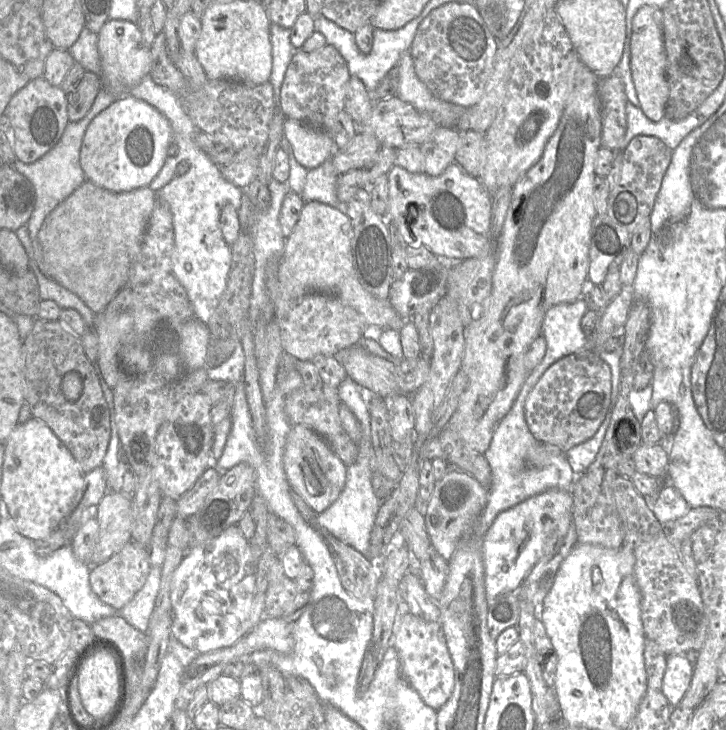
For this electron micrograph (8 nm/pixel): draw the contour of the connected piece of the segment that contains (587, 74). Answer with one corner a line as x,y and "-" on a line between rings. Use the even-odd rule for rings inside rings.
584,66
582,69
582,81
576,85
570,95
561,115
559,124
553,135
548,140
541,158
512,187
511,199
505,217
503,230
498,239
498,248
496,251
496,261
492,276
490,295
486,300
486,304
481,315
464,329
464,355
461,369
467,374
468,385
460,399
459,406
456,408
455,413
450,418
445,428
450,428
455,431
469,448
482,455
484,455
485,451
489,448
498,424
510,411
528,376
528,372
524,365
524,356
531,343
541,336
541,326
545,313
555,305
571,303
579,299
582,296
583,284
587,280
591,227
596,216
593,198
593,181
596,177
594,166
598,150
601,147
601,117
597,92
598,81
599,78

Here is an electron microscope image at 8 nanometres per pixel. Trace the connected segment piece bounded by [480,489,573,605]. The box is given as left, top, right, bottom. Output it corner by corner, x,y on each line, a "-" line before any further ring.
550,489
530,497
501,512
481,537
481,551
485,570
485,590
488,605
500,595
520,588
528,572
555,544
565,536
573,521
571,490

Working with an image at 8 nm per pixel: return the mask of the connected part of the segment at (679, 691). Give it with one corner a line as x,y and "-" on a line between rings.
687,654
670,655
663,677
663,692
674,709
687,693
693,676
694,665

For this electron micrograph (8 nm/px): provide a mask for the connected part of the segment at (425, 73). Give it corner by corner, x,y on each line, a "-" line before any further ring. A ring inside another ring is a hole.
451,1
433,9
420,23
409,52
418,78
435,97
471,108
485,92
497,42
475,4

